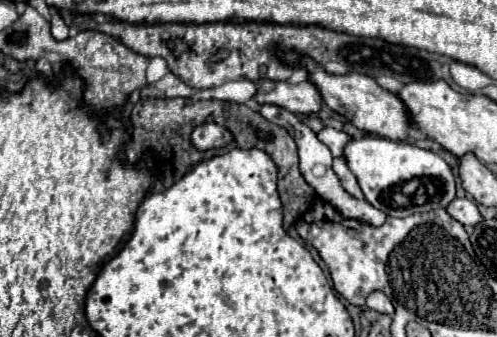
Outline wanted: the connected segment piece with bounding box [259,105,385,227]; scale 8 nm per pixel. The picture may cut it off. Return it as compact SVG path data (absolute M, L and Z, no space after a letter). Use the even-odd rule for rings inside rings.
M261 105L259 113L261 113L267 121L285 127L287 133L293 137L293 141L297 143L297 151L299 151L299 169L301 169L305 181L315 189L315 193L321 195L321 199L325 199L327 203L331 203L343 217L359 219L359 221L365 221L365 223L369 223L369 225L373 225L373 227L379 227L379 225L385 223L385 213L383 213L383 211L375 209L375 207L369 205L369 201L365 201L365 199L355 199L353 195L349 195L349 193L341 187L339 177L337 177L335 171L331 169L331 161L333 161L331 151L327 149L327 145L323 145L323 143L317 139L317 135L315 135L303 121L299 121L299 117L297 117L295 113L283 109L283 107L279 107L279 105Z

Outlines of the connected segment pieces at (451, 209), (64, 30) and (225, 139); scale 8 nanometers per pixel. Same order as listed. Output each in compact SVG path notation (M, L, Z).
M463 197L463 199L453 199L451 203L449 203L449 207L447 207L447 213L453 217L453 219L457 219L457 221L461 221L465 227L475 227L477 223L481 223L481 213L479 213L479 209L477 209L477 205L471 201L471 199L467 199L467 197Z
M49 7L49 15L51 15L51 33L53 33L53 37L59 39L59 41L65 39L65 37L69 37L69 27L65 25L65 21L59 15L57 7Z
M205 123L199 125L197 129L193 129L191 133L191 143L195 149L199 151L209 151L209 149L219 149L225 147L227 143L233 141L233 135L229 133L229 129L217 125L217 123Z

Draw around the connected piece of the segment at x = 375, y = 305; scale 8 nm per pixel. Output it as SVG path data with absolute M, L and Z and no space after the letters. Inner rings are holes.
M373 291L369 297L367 297L367 307L369 309L375 309L377 313L393 313L393 303L389 301L389 297L381 291Z

